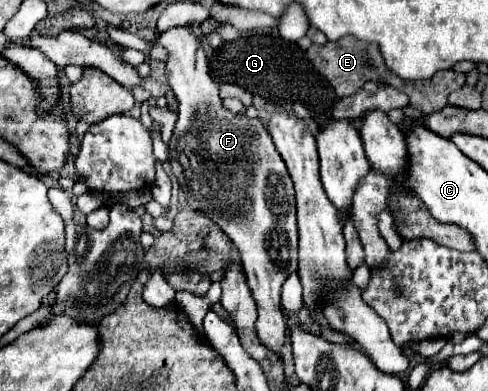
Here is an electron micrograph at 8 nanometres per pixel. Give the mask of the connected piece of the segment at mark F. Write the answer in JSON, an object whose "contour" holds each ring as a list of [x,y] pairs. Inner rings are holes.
{"contour":[[[112,24],[106,26],[106,32],[116,44],[126,46],[126,48],[136,48],[136,50],[145,52],[145,44],[150,44],[150,46],[160,44],[168,50],[170,58],[166,62],[166,74],[168,74],[168,84],[174,90],[176,100],[178,100],[178,122],[176,122],[172,140],[168,144],[172,172],[178,178],[188,198],[190,208],[200,210],[202,214],[208,214],[208,218],[218,222],[218,226],[222,226],[222,230],[230,236],[230,240],[238,248],[246,278],[248,278],[248,286],[258,304],[258,320],[256,320],[258,340],[266,350],[270,350],[276,356],[282,356],[282,350],[286,344],[286,324],[284,324],[282,310],[280,310],[280,288],[284,280],[298,268],[298,226],[296,226],[296,204],[294,204],[292,180],[268,130],[256,118],[246,118],[244,112],[232,114],[222,106],[222,100],[218,96],[218,84],[210,78],[206,54],[198,40],[200,24],[172,28],[151,42],[146,42],[134,34],[128,34],[122,28],[112,26]]]}

